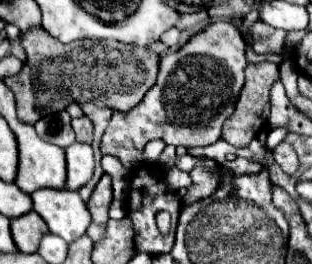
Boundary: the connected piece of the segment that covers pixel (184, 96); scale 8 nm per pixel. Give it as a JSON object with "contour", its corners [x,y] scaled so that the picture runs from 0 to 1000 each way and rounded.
{"contour":[[[721,76],[676,83],[644,121],[606,144],[606,159],[574,182],[567,197],[548,197],[522,212],[503,318],[465,356],[465,379],[439,394],[439,409],[413,417],[413,432],[362,432],[330,523],[324,523],[324,583],[356,583],[388,606],[388,621],[413,644],[439,644],[458,629],[458,553],[478,530],[522,530],[529,545],[554,553],[670,553],[708,523],[715,462],[747,432],[760,364],[779,333],[779,265],[792,258],[785,220],[785,159],[766,136],[766,114]]]}

